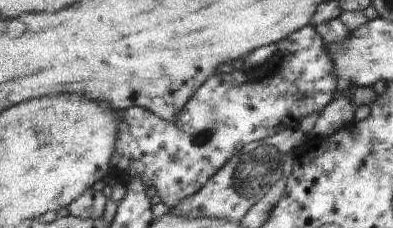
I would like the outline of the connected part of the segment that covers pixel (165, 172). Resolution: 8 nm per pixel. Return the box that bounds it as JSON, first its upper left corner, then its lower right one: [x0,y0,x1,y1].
[111,23,341,210]

